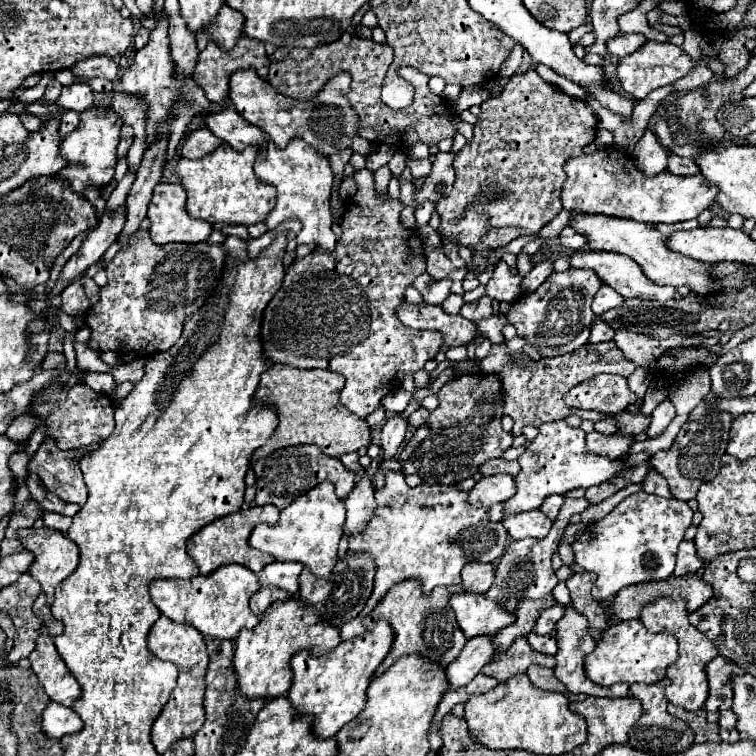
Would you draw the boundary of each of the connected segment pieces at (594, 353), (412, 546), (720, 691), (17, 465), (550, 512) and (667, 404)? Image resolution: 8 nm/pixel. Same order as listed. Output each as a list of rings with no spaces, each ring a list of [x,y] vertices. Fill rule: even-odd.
[[[614,340],[610,342],[600,342],[600,344],[584,344],[582,348],[570,352],[570,354],[562,354],[562,356],[554,356],[554,358],[542,358],[538,362],[530,360],[526,366],[524,364],[510,364],[513,356],[507,348],[506,344],[492,345],[489,354],[479,362],[479,368],[482,372],[491,373],[498,371],[502,378],[502,386],[504,386],[504,408],[506,414],[512,418],[514,425],[511,434],[516,437],[522,434],[522,430],[528,424],[532,426],[542,426],[546,422],[556,422],[556,420],[564,420],[570,414],[580,416],[582,420],[604,420],[606,415],[591,410],[576,410],[576,408],[568,408],[564,404],[564,394],[588,380],[594,378],[596,374],[602,372],[610,372],[610,374],[620,374],[624,378],[628,378],[636,366],[628,360],[622,350],[614,344]],[[590,366],[590,368],[588,368]]]
[[[388,472],[386,486],[382,490],[376,490],[376,512],[366,524],[364,532],[352,536],[350,540],[350,552],[370,552],[376,560],[376,578],[374,578],[374,592],[366,604],[366,608],[356,616],[354,620],[346,622],[342,626],[342,640],[350,640],[358,634],[362,634],[366,628],[362,624],[362,618],[372,612],[372,608],[382,600],[382,596],[390,590],[390,586],[402,582],[402,580],[420,580],[422,590],[428,594],[436,586],[456,586],[460,584],[460,570],[468,562],[494,562],[498,556],[502,556],[508,532],[502,522],[492,522],[488,518],[486,508],[472,508],[468,504],[468,492],[460,490],[458,486],[430,486],[422,482],[416,488],[410,488],[404,482],[404,474],[400,472]]]
[[[716,656],[706,664],[706,674],[708,674],[708,686],[710,694],[706,698],[706,710],[708,712],[722,712],[732,708],[732,684],[730,676],[742,674],[744,670],[736,666],[732,660],[724,656]]]
[[[24,450],[18,452],[18,454],[14,454],[12,460],[10,460],[10,468],[12,468],[12,472],[16,472],[18,484],[22,484],[24,482],[24,476],[28,474],[28,462],[30,462],[30,458],[26,456]]]
[[[552,494],[552,496],[548,496],[548,498],[542,502],[540,510],[542,510],[550,520],[556,520],[556,516],[558,516],[558,512],[560,512],[560,506],[562,506],[562,502],[564,502],[564,498],[562,498],[562,496]]]
[[[666,398],[666,400],[660,402],[660,404],[656,406],[656,410],[652,412],[652,424],[650,424],[650,428],[648,428],[648,436],[654,438],[654,436],[662,434],[662,432],[666,430],[666,426],[672,422],[674,416],[676,416],[676,408],[674,408],[672,400]]]

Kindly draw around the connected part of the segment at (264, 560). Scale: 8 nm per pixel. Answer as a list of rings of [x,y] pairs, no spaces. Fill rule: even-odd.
[[[254,506],[254,508],[248,508],[248,510],[240,510],[240,512],[234,512],[234,514],[228,514],[226,518],[220,518],[208,526],[204,526],[200,532],[196,532],[190,540],[188,540],[188,554],[190,558],[198,564],[200,568],[200,574],[212,574],[218,566],[222,564],[242,564],[246,568],[250,568],[254,574],[258,574],[266,564],[274,562],[276,558],[270,556],[270,554],[262,554],[254,548],[248,546],[248,538],[250,538],[250,532],[256,524],[260,522],[266,522],[266,524],[276,524],[278,522],[278,508],[274,506]]]

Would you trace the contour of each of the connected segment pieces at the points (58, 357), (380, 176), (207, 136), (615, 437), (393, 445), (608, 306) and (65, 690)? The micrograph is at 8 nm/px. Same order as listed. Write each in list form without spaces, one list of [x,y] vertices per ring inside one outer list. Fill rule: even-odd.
[[[48,352],[46,354],[46,358],[44,358],[44,362],[40,364],[40,368],[44,368],[44,370],[62,370],[64,368],[64,364],[66,364],[66,360],[64,360],[64,354],[58,354],[58,352]]]
[[[388,164],[382,166],[380,170],[376,170],[374,176],[376,176],[376,188],[378,188],[378,194],[380,194],[380,196],[388,196],[388,182],[390,182],[390,178],[392,178],[392,172],[390,172]]]
[[[198,128],[182,144],[180,156],[182,158],[202,158],[202,156],[214,152],[216,146],[220,146],[220,144],[222,144],[222,140],[218,140],[208,128]]]
[[[590,432],[586,434],[586,448],[594,454],[602,454],[608,458],[624,458],[628,456],[630,446],[634,444],[632,436],[626,434],[612,434],[612,436],[604,436],[600,432]]]
[[[396,414],[390,420],[386,420],[382,428],[382,460],[388,460],[396,454],[398,446],[404,442],[406,428],[408,428],[408,420],[402,414]]]
[[[602,284],[602,288],[598,290],[598,294],[594,296],[592,312],[594,312],[596,316],[600,316],[600,314],[604,314],[606,310],[612,310],[612,308],[620,306],[622,302],[624,302],[624,298],[622,298],[614,288],[610,288],[610,286]]]
[[[40,628],[40,636],[36,640],[36,650],[28,656],[32,670],[36,672],[40,684],[44,686],[46,694],[64,706],[72,706],[76,698],[82,694],[80,684],[60,660],[60,654],[48,634],[48,628]]]

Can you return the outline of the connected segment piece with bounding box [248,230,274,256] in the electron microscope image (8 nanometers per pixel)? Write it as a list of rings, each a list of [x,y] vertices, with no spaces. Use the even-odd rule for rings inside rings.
[[[268,230],[266,234],[262,234],[258,240],[250,240],[250,242],[248,242],[248,254],[250,254],[250,256],[256,256],[256,254],[258,254],[260,250],[264,250],[272,240],[274,240],[274,232],[272,232],[272,230]]]

